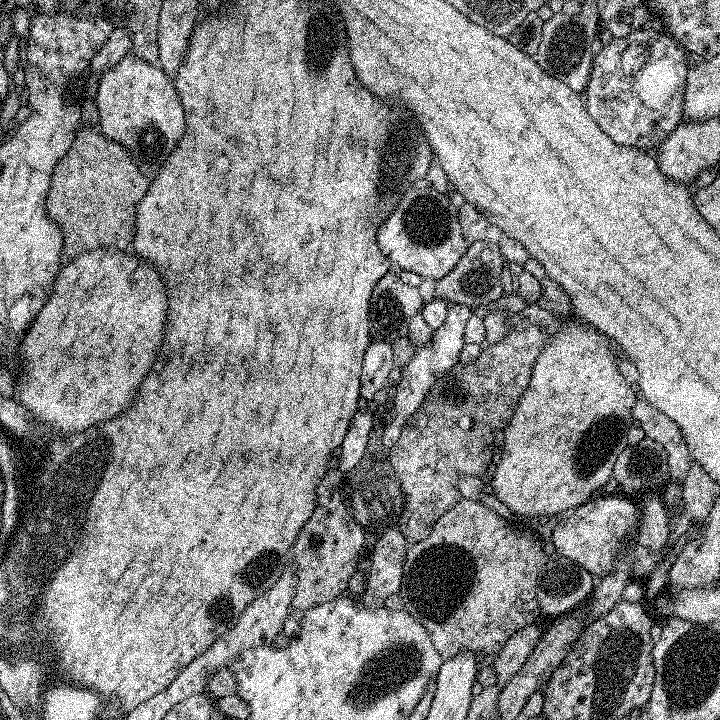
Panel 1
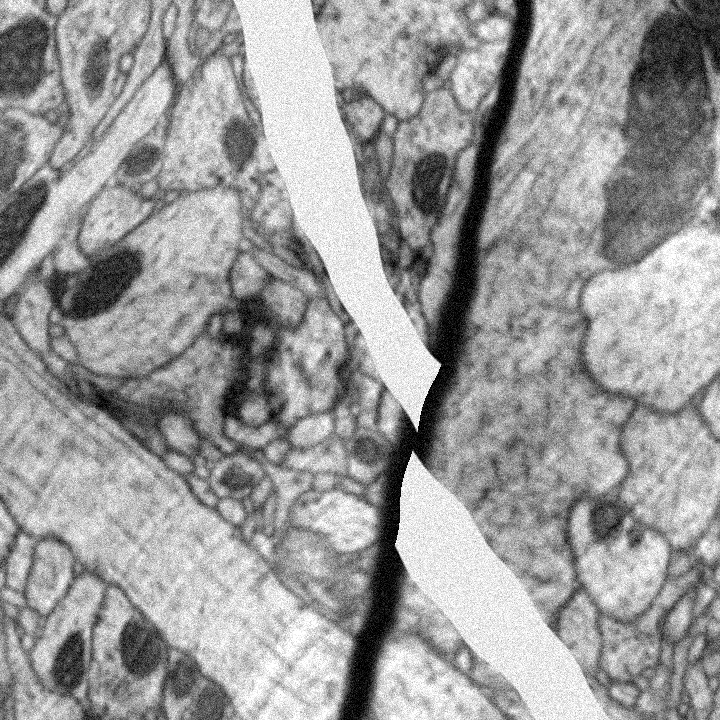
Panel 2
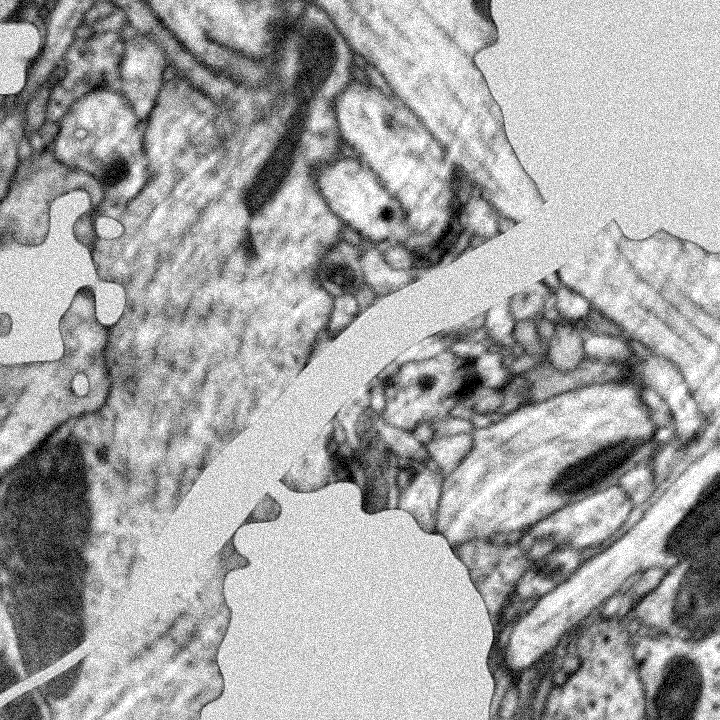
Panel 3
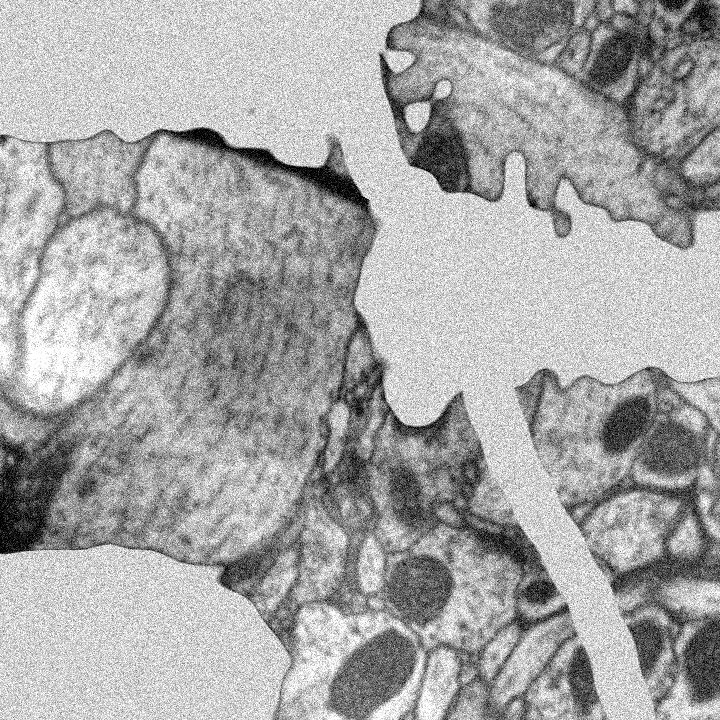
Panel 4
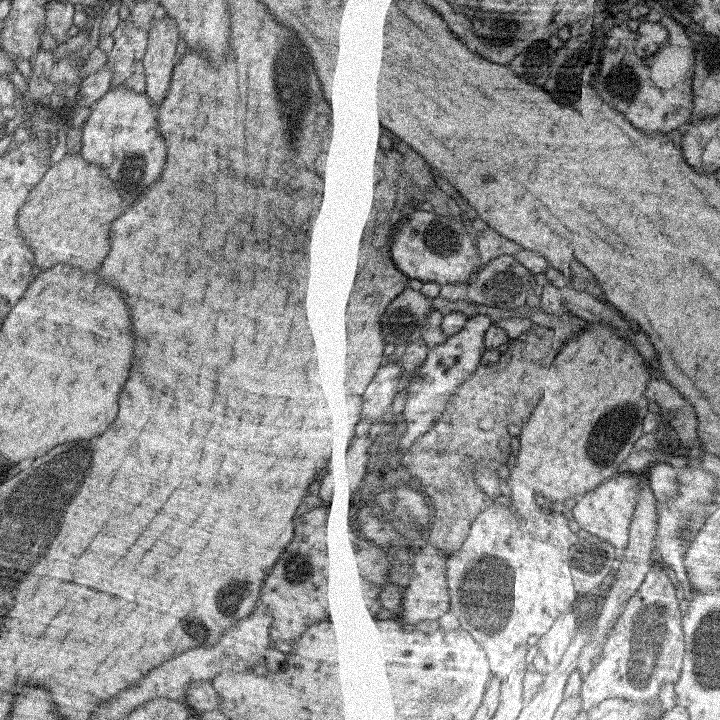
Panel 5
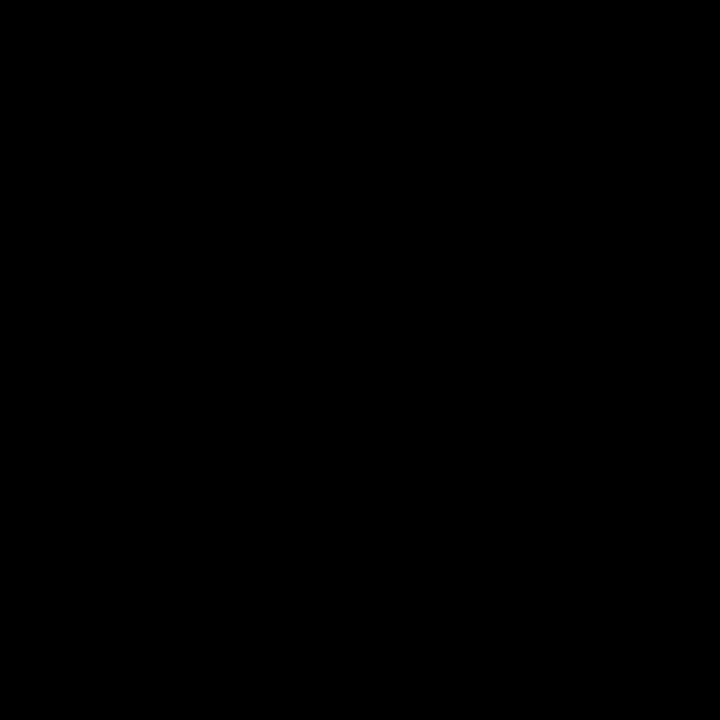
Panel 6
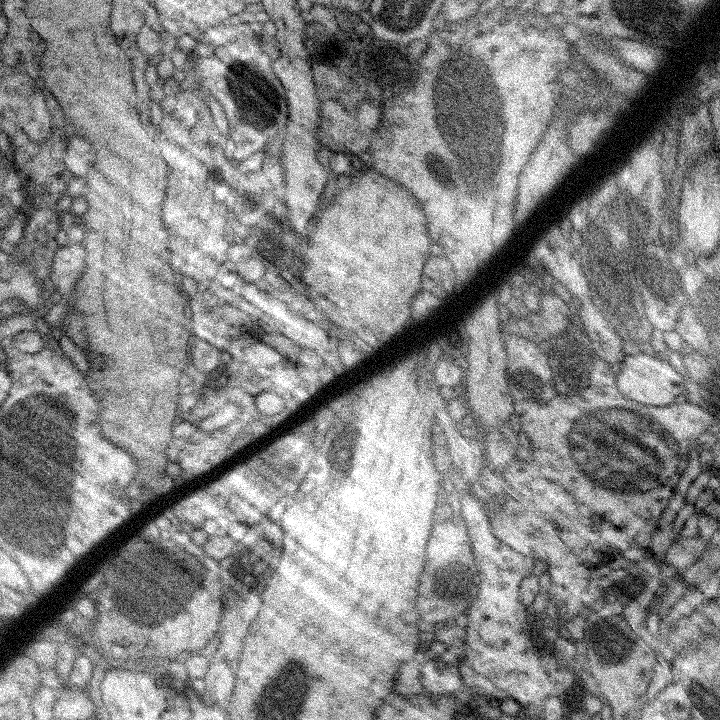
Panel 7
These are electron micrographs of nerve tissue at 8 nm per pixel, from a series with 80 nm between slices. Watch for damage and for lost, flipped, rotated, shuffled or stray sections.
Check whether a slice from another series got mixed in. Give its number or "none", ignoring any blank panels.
7

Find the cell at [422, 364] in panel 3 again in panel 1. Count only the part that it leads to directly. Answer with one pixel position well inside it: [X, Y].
[431, 363]

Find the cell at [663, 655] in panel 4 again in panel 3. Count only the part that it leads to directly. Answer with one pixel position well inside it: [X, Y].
[594, 718]

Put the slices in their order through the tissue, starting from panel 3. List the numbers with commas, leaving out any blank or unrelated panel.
3, 2, 5, 1, 4

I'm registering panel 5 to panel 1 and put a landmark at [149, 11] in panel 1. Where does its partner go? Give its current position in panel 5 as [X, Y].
[138, 32]

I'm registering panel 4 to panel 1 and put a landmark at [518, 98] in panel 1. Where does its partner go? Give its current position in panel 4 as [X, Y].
[554, 119]

